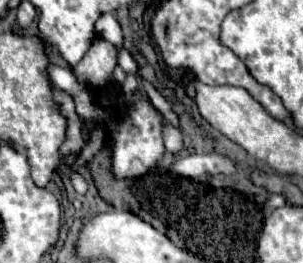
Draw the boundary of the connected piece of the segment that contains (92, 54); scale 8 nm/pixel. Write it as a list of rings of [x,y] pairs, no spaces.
[[[99,39],[93,41],[91,49],[85,53],[83,61],[73,69],[79,83],[89,83],[91,87],[103,87],[111,81],[111,73],[117,65],[117,49]]]

